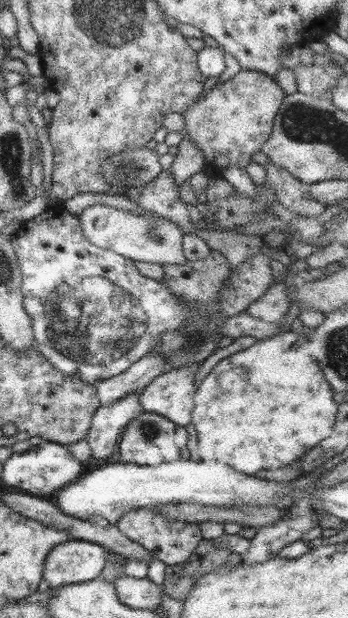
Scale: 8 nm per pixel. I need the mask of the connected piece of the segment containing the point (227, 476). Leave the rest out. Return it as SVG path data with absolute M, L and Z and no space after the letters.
M179 459L161 463L157 467L137 466L135 463L94 463L76 482L62 488L58 495L59 510L69 516L87 520L95 514L105 517L110 524L116 524L120 516L129 510L145 509L158 504L199 503L237 507L245 504L271 504L273 498L288 494L291 484L278 484L259 480L255 476L239 474L229 466L207 462Z

